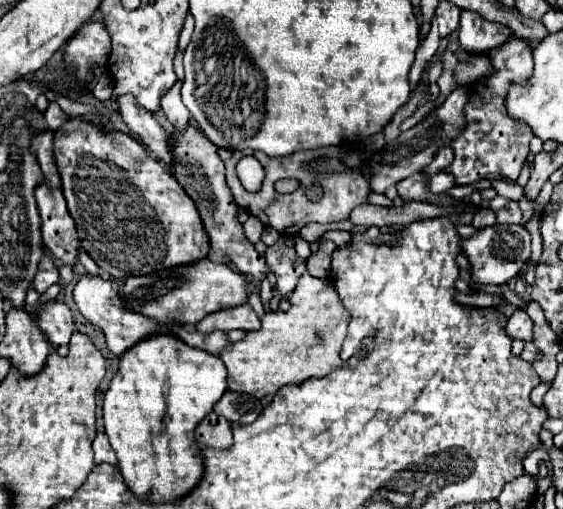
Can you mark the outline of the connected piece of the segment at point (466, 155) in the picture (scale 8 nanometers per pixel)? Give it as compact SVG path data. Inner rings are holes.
M510 38L508 42L504 42L504 46L492 50L490 58L494 64L494 74L490 78L484 78L484 84L482 80L478 80L470 90L470 102L466 106L468 126L464 134L458 136L456 142L452 142L454 162L446 168L446 172L454 174L458 184L474 184L482 178L504 178L516 182L524 160L530 154L528 144L534 138L532 128L508 114L506 98L510 86L524 86L524 82L528 82L528 78L532 76L532 48L526 40Z

